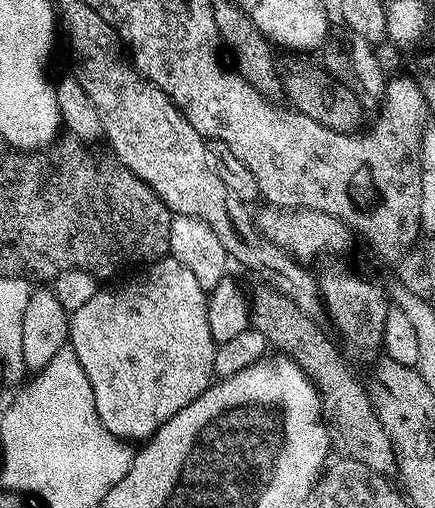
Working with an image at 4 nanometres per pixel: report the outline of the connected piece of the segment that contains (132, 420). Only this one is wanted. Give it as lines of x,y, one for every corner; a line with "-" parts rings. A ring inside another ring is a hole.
170,257
157,260
144,271
147,272
140,279
131,279
124,287
115,287
112,291
96,290
95,295
89,297
89,301
85,301
85,305
81,305
81,309
70,312
69,315
69,350
77,357
81,369
85,369
85,377
89,377
97,417
101,421
101,425
105,425
105,429
109,429
109,433
113,433
118,439
124,441
132,441
131,439
146,441
155,436
157,429
161,429
161,425
171,422
171,418
178,415
181,409
185,409
185,405
197,401
201,397
201,393
209,390
215,375
217,344
209,331
209,313
207,312
209,295
204,291
201,281
197,281
197,277
193,277
193,272
186,265
181,265
181,261

